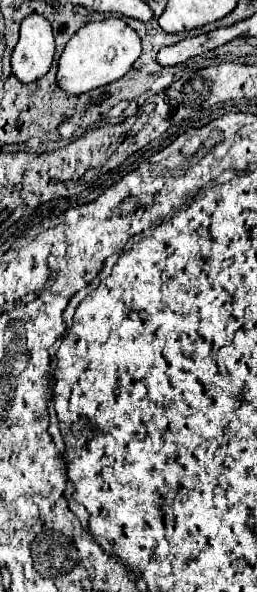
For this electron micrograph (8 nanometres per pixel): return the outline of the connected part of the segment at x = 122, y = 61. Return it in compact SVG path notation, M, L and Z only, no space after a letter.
M109 16L99 22L89 22L81 30L77 30L77 34L73 34L71 40L67 42L59 58L57 84L69 94L89 92L93 88L123 78L139 56L141 56L141 40L137 32L131 26L127 26L121 18Z

